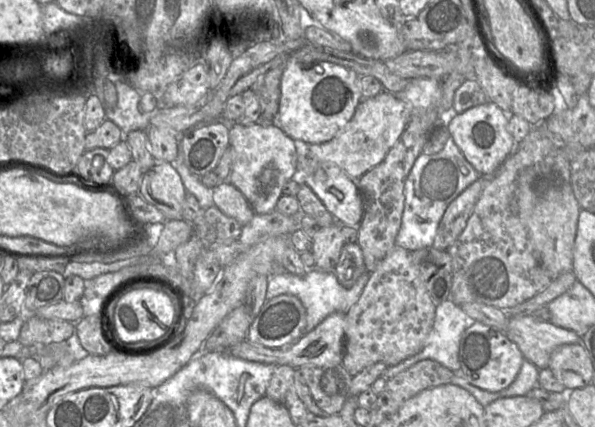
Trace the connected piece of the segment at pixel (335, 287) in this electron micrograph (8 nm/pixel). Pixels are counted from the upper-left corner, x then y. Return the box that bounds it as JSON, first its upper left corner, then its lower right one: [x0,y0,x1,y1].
[265,268,370,332]

